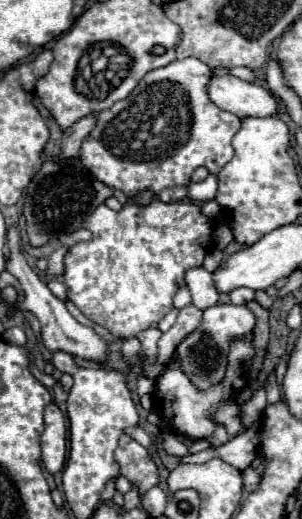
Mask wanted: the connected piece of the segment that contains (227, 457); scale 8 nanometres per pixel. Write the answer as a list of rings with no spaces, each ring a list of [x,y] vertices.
[[[256,420],[244,434],[240,434],[220,446],[212,446],[204,452],[188,454],[188,456],[180,458],[180,462],[200,464],[200,462],[208,462],[210,458],[220,458],[238,470],[246,470],[258,454],[258,444],[260,444],[260,420]]]

